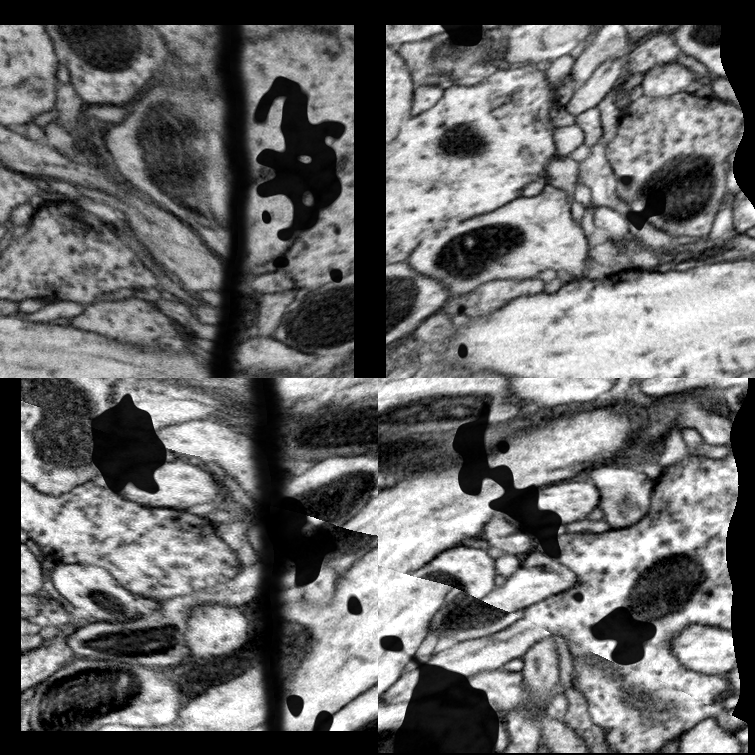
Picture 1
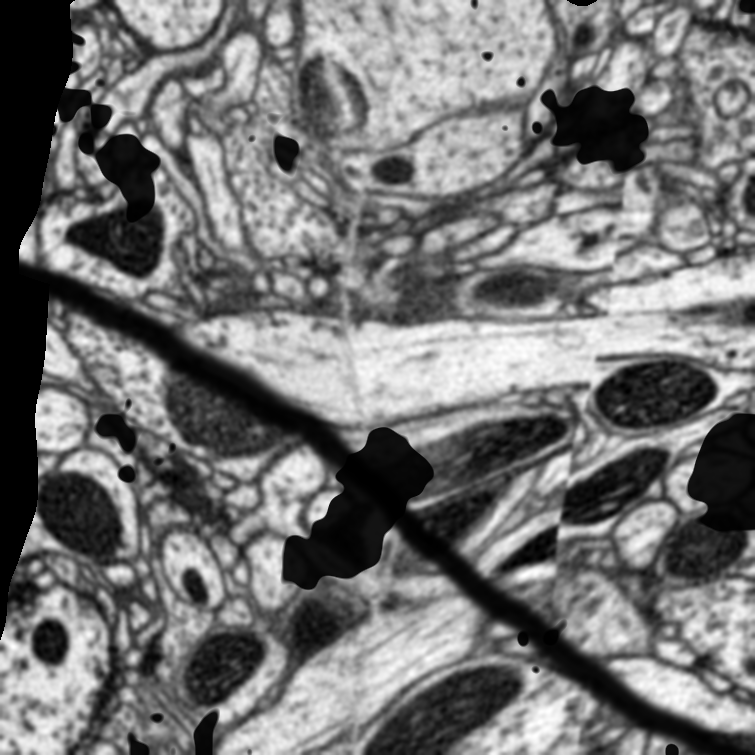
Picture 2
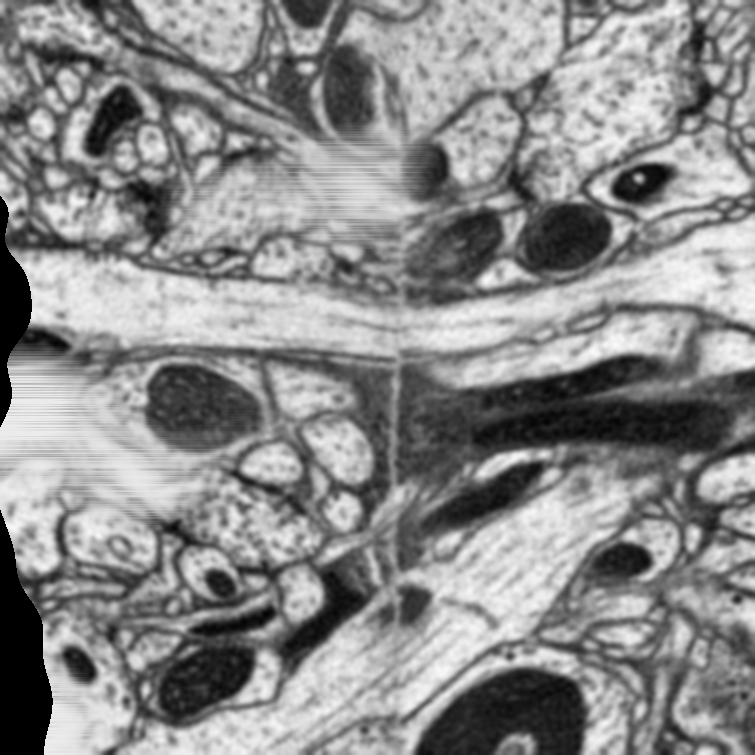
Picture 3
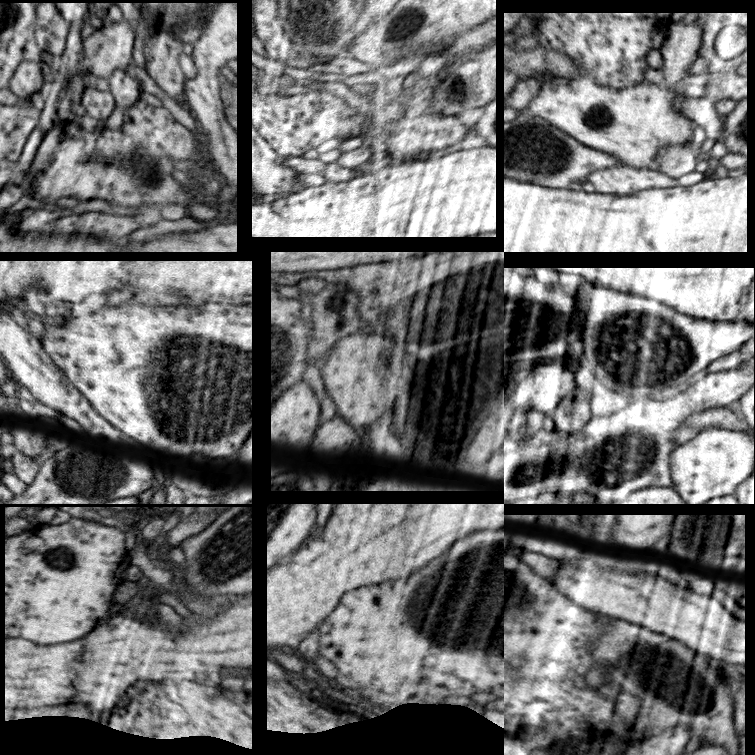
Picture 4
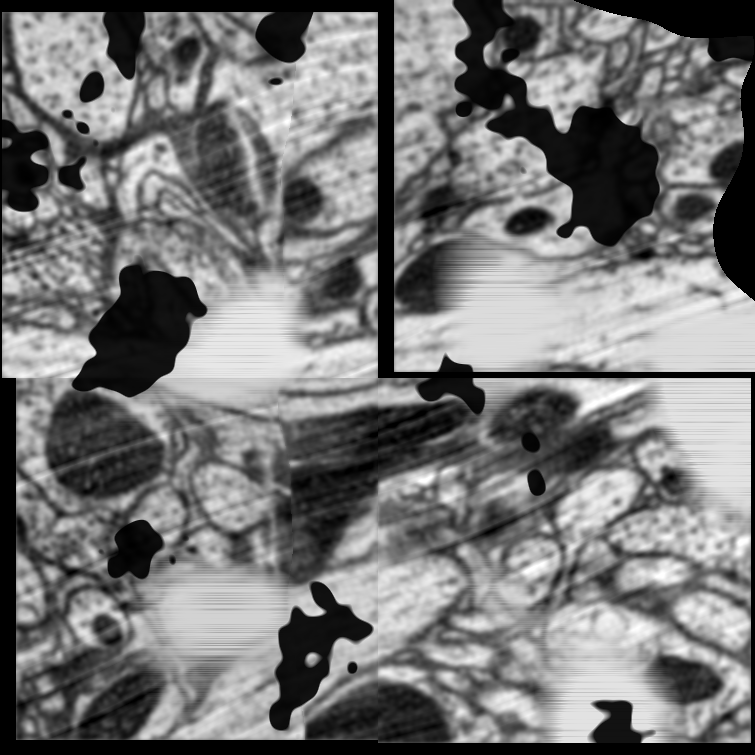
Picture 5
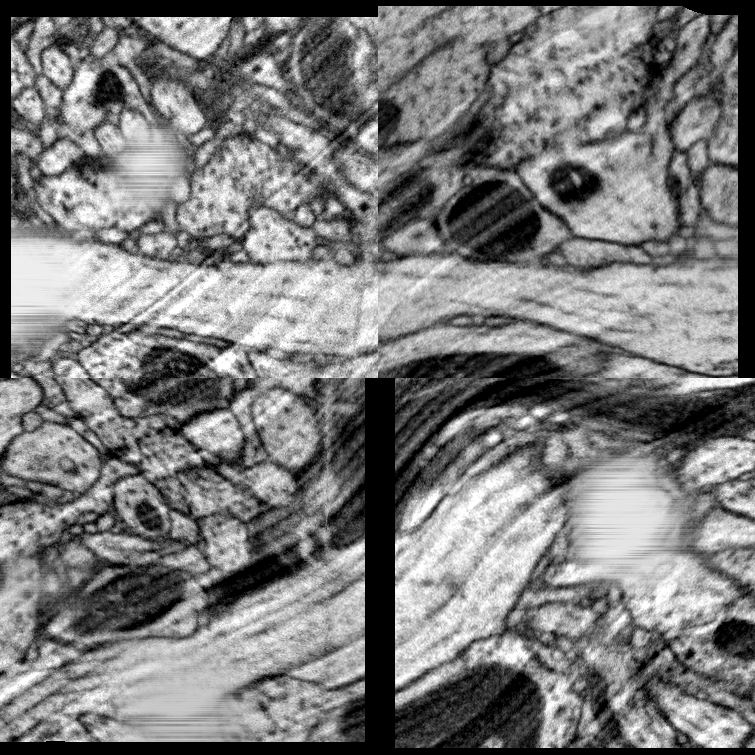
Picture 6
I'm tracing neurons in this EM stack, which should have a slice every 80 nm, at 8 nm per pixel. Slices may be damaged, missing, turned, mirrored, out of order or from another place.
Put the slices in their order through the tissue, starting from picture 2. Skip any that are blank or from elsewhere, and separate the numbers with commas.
2, 4, 5, 6, 3, 1

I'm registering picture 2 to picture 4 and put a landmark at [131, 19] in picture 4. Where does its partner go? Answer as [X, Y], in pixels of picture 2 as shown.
[142, 74]

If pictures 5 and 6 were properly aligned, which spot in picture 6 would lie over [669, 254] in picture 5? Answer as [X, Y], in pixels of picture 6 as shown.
[706, 258]

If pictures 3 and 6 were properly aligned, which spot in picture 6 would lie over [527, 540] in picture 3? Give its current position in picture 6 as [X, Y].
[496, 509]

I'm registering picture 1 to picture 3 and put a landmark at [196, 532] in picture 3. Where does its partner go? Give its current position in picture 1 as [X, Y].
[74, 552]

